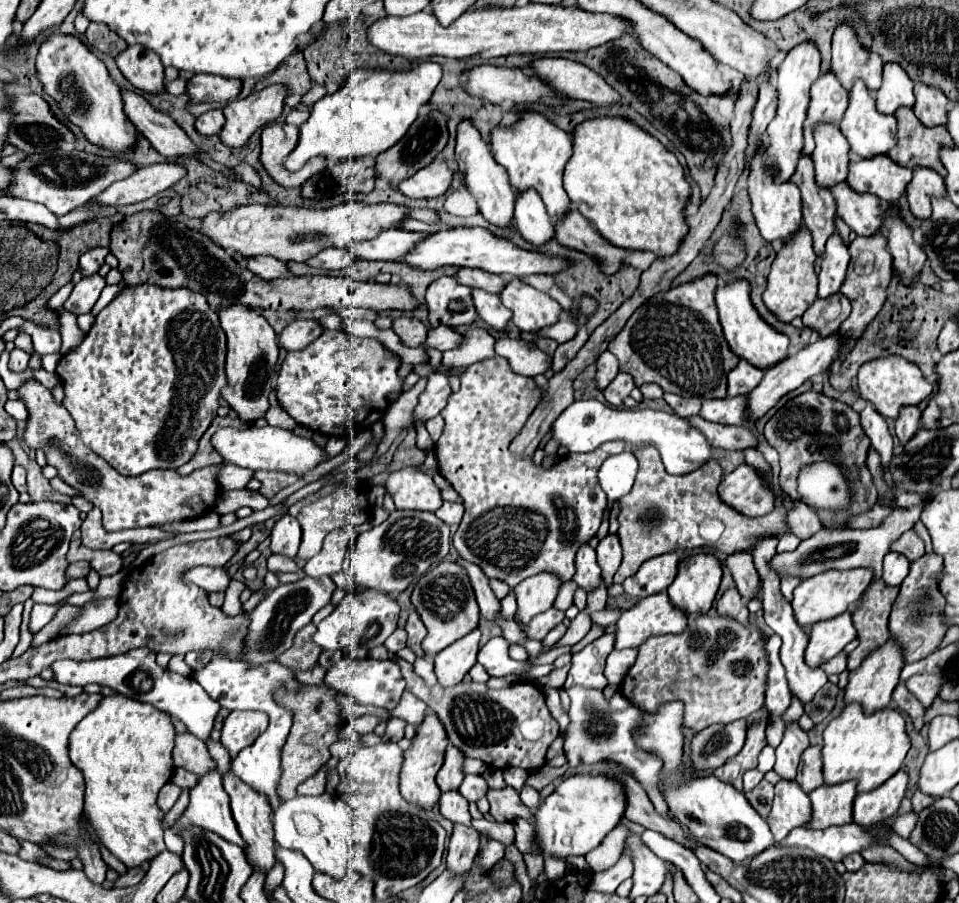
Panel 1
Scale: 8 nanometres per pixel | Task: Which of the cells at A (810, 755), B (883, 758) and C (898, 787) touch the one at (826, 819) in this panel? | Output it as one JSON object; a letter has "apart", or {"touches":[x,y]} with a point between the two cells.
{"A":{"touches":[816,788]},"B":{"touches":[845,781]},"C":{"touches":[852,808]}}

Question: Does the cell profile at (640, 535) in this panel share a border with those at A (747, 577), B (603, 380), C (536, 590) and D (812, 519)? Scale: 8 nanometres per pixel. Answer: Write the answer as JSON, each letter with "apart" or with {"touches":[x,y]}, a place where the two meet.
{"A":{"touches":[739,552]},"B":"apart","C":"apart","D":{"touches":[787,523]}}

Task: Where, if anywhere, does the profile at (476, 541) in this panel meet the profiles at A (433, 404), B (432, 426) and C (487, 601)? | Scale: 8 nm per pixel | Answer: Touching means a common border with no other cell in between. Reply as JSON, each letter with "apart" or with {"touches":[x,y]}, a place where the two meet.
{"A":{"touches":[446,403]},"B":{"touches":[442,428]},"C":{"touches":[476,565]}}

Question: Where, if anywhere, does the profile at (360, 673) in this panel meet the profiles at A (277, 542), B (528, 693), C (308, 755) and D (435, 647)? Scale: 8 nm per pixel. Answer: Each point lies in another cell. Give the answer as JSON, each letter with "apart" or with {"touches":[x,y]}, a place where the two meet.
{"A":"apart","B":{"touches":[401,674]},"C":{"touches":[330,688]},"D":"apart"}

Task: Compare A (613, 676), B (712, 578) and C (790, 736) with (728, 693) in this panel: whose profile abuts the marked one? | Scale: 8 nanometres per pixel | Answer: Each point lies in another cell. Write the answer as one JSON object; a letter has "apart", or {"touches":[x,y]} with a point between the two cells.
{"A":{"touches":[629,667]},"B":{"touches":[700,613]},"C":"apart"}

